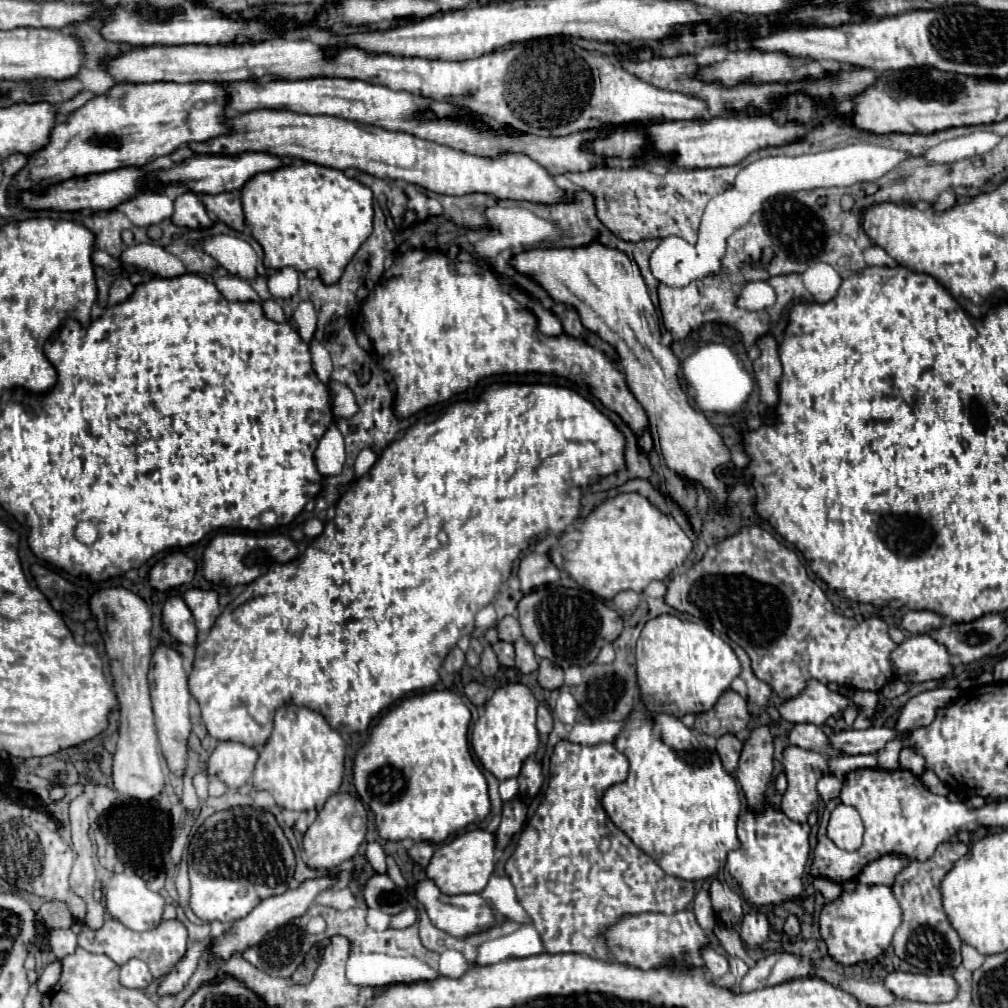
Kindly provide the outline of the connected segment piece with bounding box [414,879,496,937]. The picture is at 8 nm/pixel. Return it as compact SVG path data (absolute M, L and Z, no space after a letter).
M422 879L422 881L414 883L414 895L422 903L422 907L426 909L434 927L438 927L438 929L442 929L454 937L466 937L466 935L472 935L472 933L478 933L478 931L484 931L484 929L496 925L496 917L494 917L492 909L476 893L448 897L448 895L442 895L440 889L430 879Z

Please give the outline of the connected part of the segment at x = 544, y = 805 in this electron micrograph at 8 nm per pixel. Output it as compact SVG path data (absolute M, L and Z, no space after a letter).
M560 741L556 743L554 747L554 753L550 757L550 781L548 781L548 789L544 793L544 799L540 803L540 807L536 809L534 817L526 823L520 839L518 839L518 845L512 853L512 857L506 861L506 873L508 877L512 879L514 883L514 889L516 889L516 897L518 901L522 903L522 907L528 911L528 915L532 917L534 921L534 927L538 929L542 941L544 941L544 947L548 953L566 953L566 951L574 951L574 953L586 953L590 957L596 957L596 959L610 959L608 955L608 949L604 947L604 939L600 937L600 933L612 925L614 921L618 921L622 915L626 913L646 913L646 911L658 911L658 913L664 913L664 915L674 915L682 909L686 909L692 899L694 899L694 883L692 881L684 881L684 879L678 879L678 877L672 877L668 873L664 873L654 861L652 857L648 857L642 849L638 849L622 831L616 829L616 825L610 821L610 817L606 815L604 807L602 807L602 795L608 787L616 785L616 783L622 783L624 779L628 777L628 759L612 745L612 743L600 743L600 745L576 745L576 743L570 743L570 741Z

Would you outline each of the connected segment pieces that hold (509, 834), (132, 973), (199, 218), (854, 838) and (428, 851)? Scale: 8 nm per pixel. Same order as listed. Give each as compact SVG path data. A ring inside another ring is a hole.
M514 797L508 803L504 803L502 821L494 833L496 849L504 849L510 843L510 839L522 831L524 823L526 823L526 805L520 801L520 797Z
M140 959L126 961L120 967L120 983L124 987L132 987L132 989L146 989L152 983L152 975L150 975L148 965Z
M184 193L176 197L172 223L178 227L188 227L188 229L208 229L214 225L212 217L204 209L196 193Z
M840 803L831 813L828 837L840 849L858 849L862 845L862 833L864 833L864 827L856 809Z
M414 843L414 845L408 849L410 859L412 859L414 863L422 865L422 867L426 867L426 865L428 865L428 861L430 861L432 853L434 853L434 849L432 849L428 843Z

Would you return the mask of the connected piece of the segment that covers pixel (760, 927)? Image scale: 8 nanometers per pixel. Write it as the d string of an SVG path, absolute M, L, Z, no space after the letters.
M748 913L742 919L742 941L748 947L758 947L768 939L770 929L770 921L764 913Z

